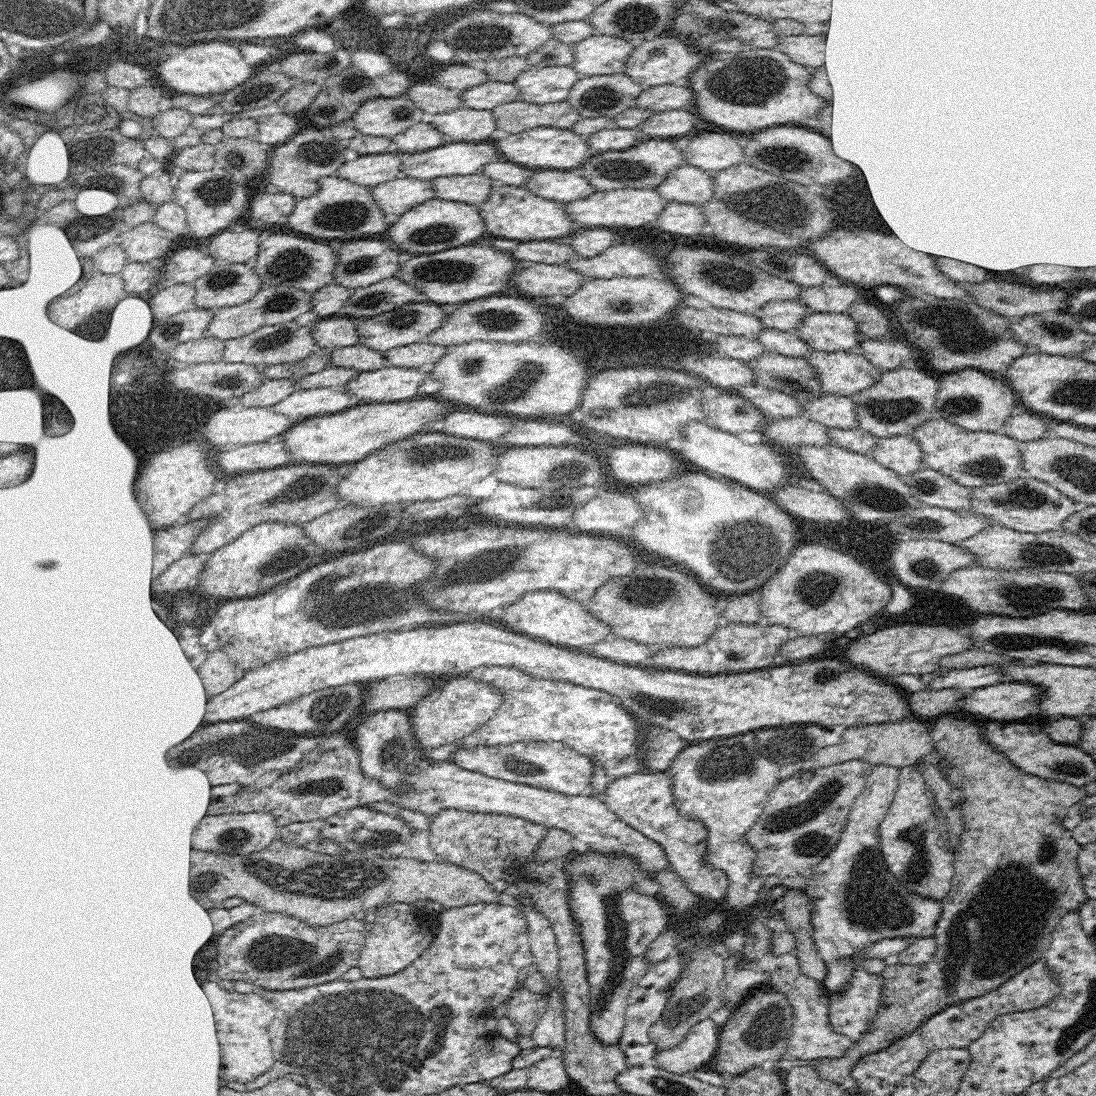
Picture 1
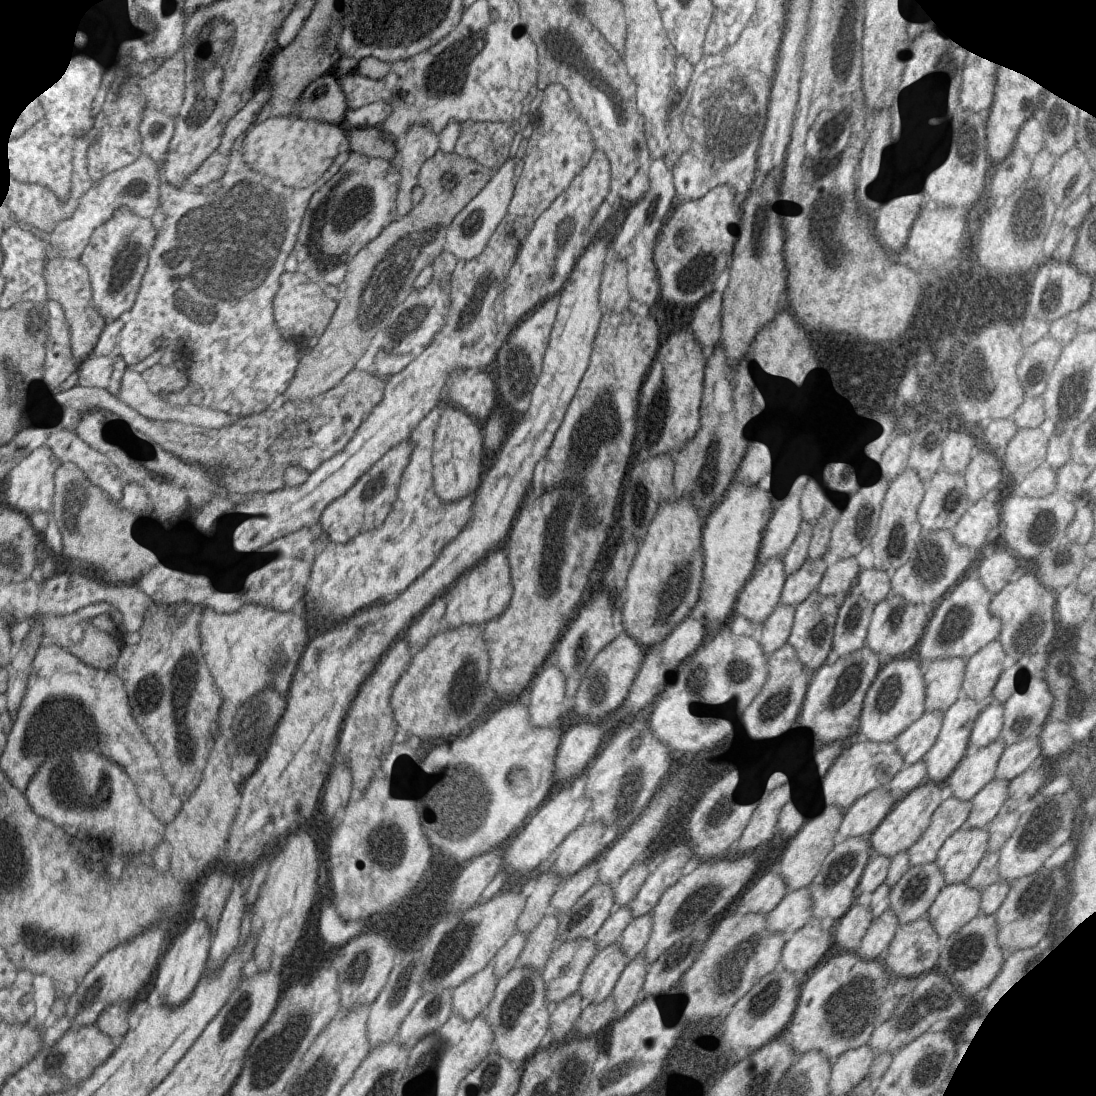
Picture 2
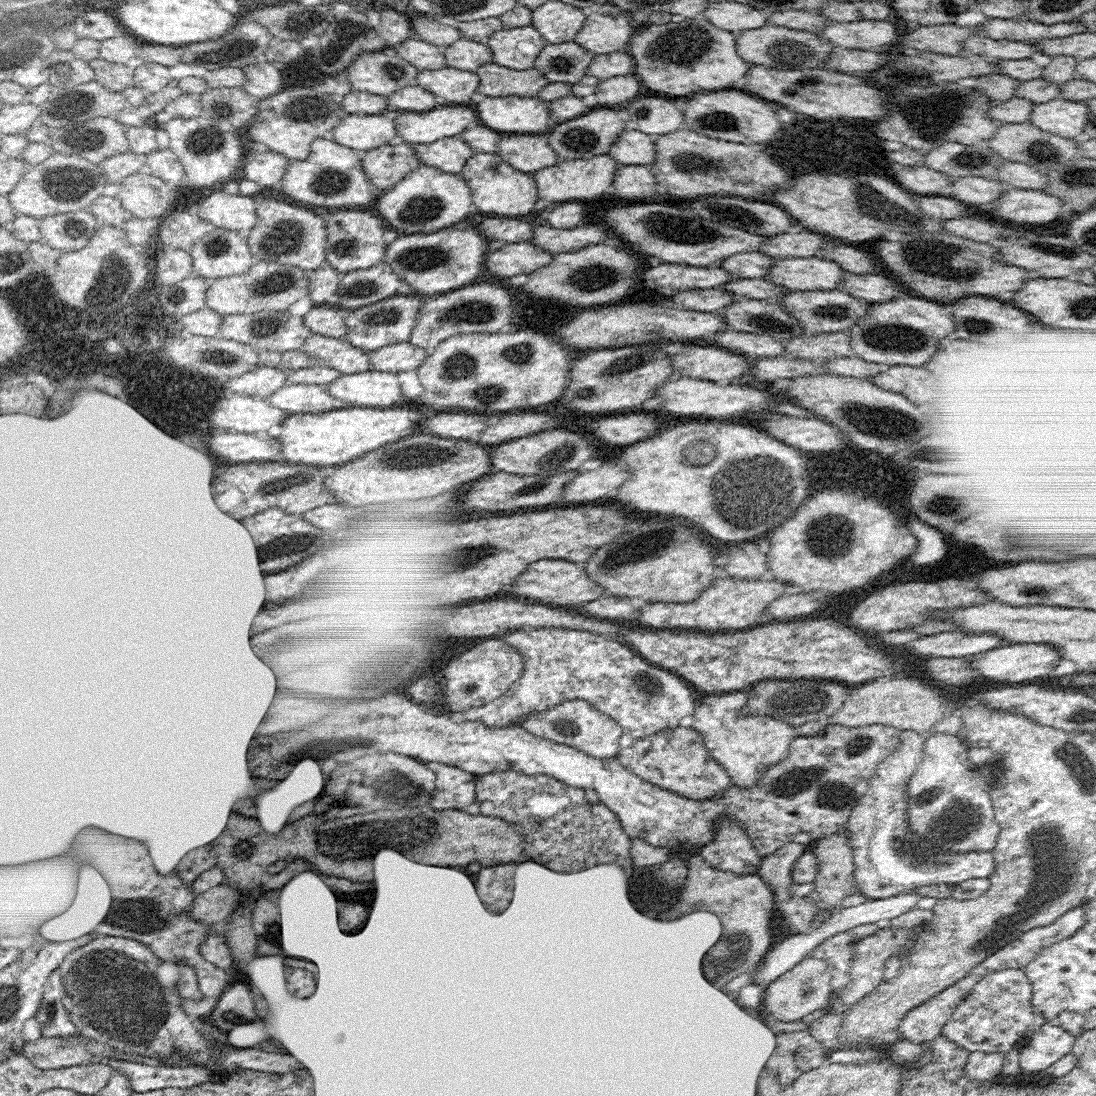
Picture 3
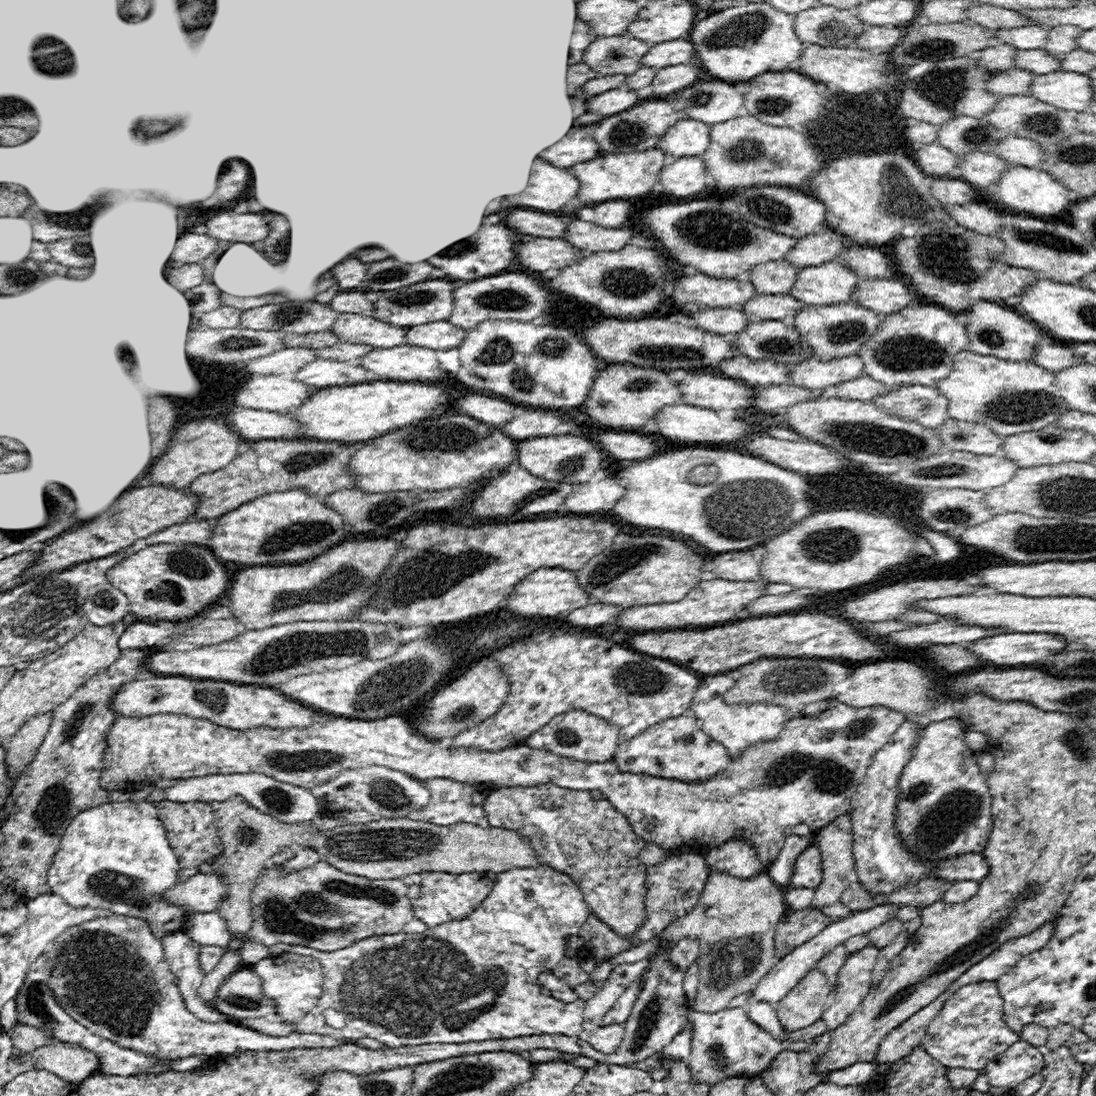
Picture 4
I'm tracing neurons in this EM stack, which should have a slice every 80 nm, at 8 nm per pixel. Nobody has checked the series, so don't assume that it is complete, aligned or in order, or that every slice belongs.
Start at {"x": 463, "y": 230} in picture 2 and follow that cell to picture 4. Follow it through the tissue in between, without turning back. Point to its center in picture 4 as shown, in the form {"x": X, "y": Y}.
{"x": 287, "y": 804}

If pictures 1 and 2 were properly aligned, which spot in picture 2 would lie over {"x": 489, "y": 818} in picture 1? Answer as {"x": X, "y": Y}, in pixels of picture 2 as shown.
{"x": 354, "y": 426}

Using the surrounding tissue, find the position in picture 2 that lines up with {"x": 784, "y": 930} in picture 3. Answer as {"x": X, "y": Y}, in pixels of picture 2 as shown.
{"x": 65, "y": 575}

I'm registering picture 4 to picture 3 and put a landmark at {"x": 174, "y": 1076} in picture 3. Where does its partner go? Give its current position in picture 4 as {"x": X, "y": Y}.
{"x": 159, "y": 1062}

